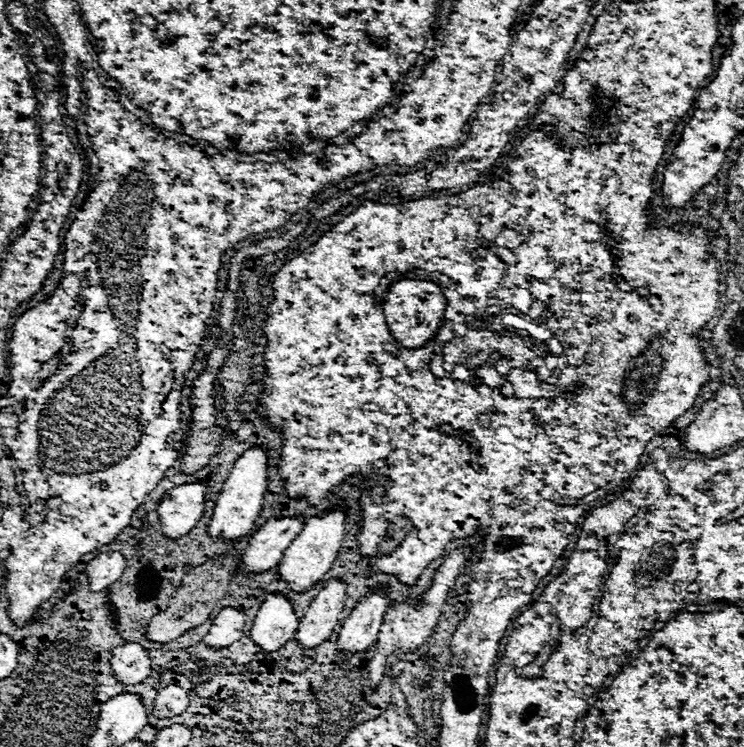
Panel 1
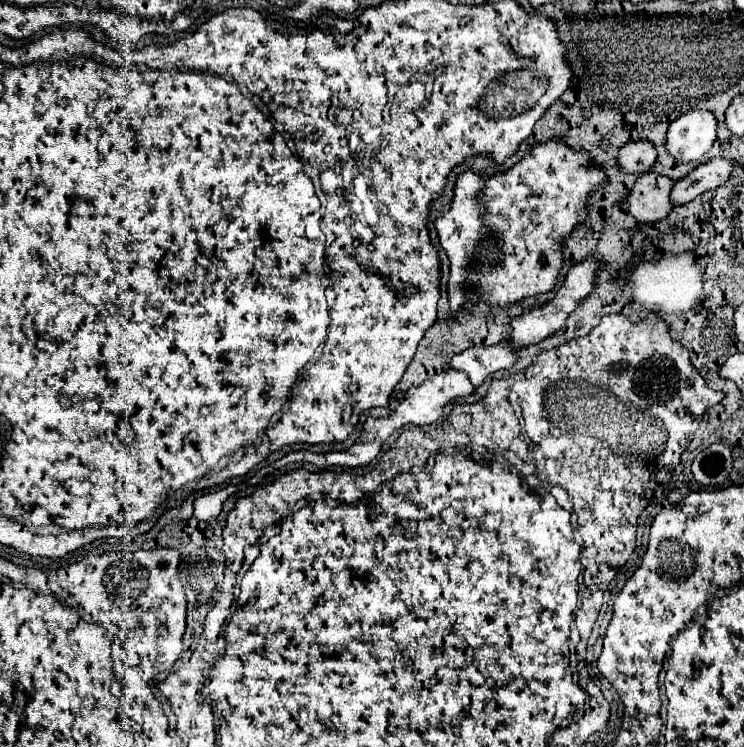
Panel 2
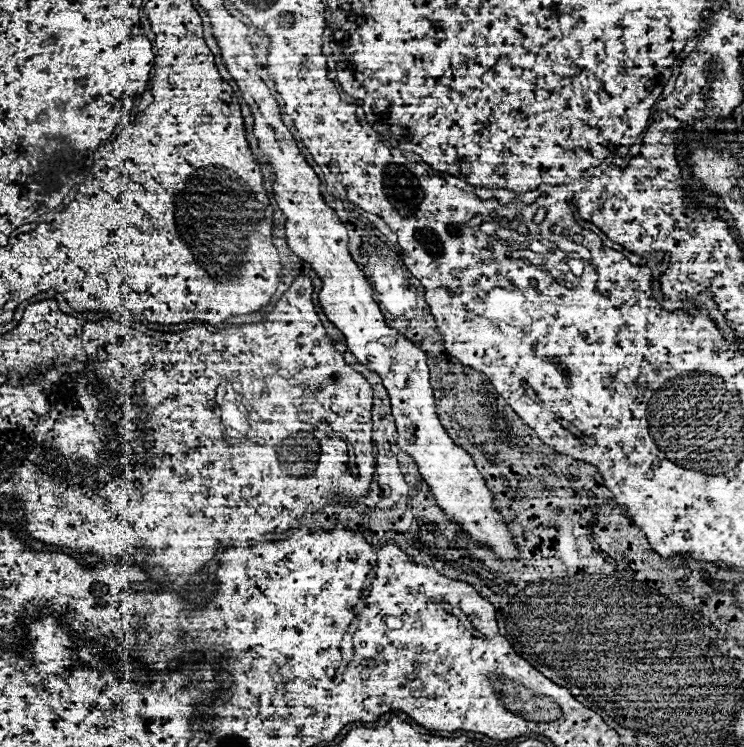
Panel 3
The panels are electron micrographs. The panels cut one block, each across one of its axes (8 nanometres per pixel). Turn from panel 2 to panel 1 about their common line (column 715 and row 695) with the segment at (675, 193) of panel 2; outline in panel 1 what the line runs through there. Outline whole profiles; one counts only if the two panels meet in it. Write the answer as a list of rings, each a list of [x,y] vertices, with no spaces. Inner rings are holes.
[[[166,686],[158,692],[158,698],[154,700],[154,710],[158,712],[158,718],[174,718],[190,706],[188,694],[180,686]]]

